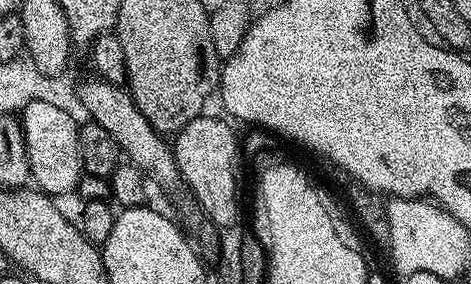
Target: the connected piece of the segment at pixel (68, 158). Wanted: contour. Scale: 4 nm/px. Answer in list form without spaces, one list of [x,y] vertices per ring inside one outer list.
[[[30,101],[18,115],[24,136],[26,153],[30,157],[31,182],[41,192],[51,197],[59,197],[67,191],[75,192],[79,185],[82,168],[76,133],[78,126],[65,112],[50,105],[48,101]]]

